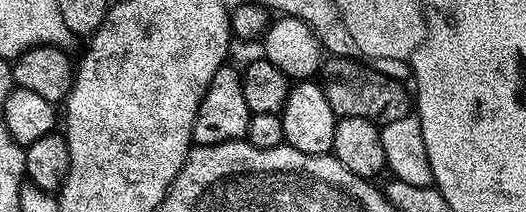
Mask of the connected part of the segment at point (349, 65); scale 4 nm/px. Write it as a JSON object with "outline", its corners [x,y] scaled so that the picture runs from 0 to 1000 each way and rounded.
{"outline":[[[631,264],[612,292],[614,443],[618,467],[625,467],[625,505],[633,505],[639,557],[684,552],[730,594],[747,561],[762,561],[783,528],[785,458],[776,406],[772,420],[755,368],[734,363],[713,325],[719,321],[663,269]]]}

